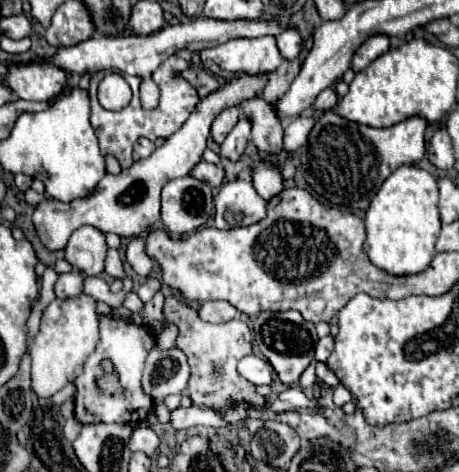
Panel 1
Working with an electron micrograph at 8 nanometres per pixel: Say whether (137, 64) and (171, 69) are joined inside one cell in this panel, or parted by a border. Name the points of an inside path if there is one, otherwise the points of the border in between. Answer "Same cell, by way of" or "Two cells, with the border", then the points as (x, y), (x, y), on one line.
Two cells, with the border (122, 74), (142, 78), (140, 84), (141, 105), (147, 111), (155, 109), (159, 105), (161, 90), (153, 81), (152, 74), (171, 55), (180, 53)

